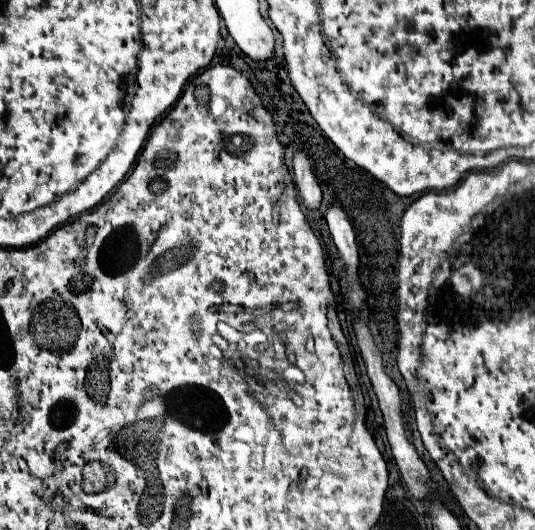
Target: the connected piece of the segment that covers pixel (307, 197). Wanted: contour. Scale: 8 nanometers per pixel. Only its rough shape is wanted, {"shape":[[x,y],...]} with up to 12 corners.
{"shape":[[302,148],[294,154],[294,180],[302,202],[318,210],[322,190]]}

